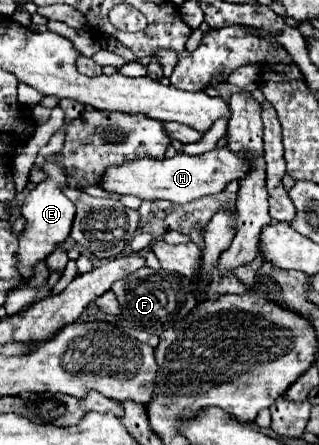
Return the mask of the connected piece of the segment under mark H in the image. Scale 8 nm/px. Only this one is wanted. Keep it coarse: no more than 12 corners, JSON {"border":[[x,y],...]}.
{"border":[[250,156],[140,158],[108,168],[106,192],[176,204],[222,192]]}

